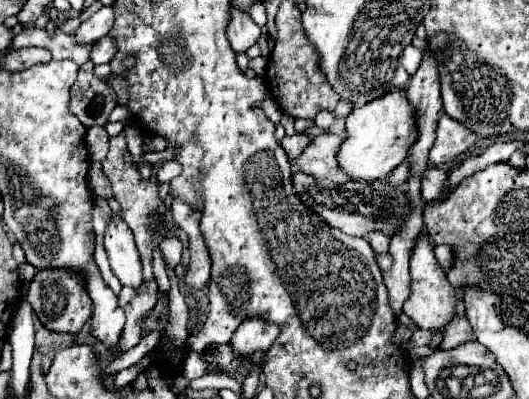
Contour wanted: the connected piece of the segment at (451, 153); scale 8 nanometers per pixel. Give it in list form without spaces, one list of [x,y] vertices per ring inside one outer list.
[[[440,112],[438,128],[436,128],[436,142],[430,150],[430,164],[440,166],[450,160],[456,160],[460,154],[470,150],[476,142],[476,134],[464,128],[458,120],[452,120],[444,112]]]

